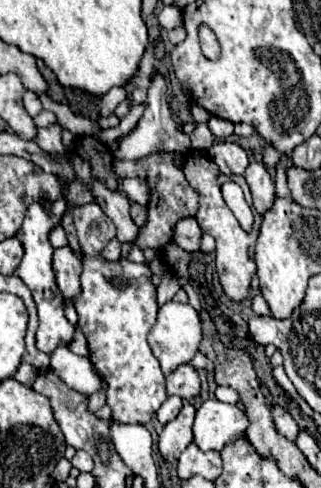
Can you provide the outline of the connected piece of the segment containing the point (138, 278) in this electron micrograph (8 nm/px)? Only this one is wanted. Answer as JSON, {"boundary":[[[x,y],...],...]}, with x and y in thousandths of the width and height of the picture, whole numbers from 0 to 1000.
{"boundary":[[[206,408],[206,420],[212,420],[212,436],[224,441],[224,449],[231,449],[231,465],[237,465],[237,473],[243,473],[243,490],[249,490],[249,502],[255,502],[255,523],[262,523],[262,551],[255,551],[255,559],[249,559],[249,600],[237,605],[237,617],[231,617],[231,629],[237,629],[237,637],[243,637],[243,658],[249,658],[249,670],[255,670],[255,678],[262,678],[262,686],[268,686],[268,695],[274,695],[274,711],[280,711],[280,740],[293,744],[293,752],[299,752],[299,760],[305,760],[305,768],[330,781],[330,789],[336,789],[336,801],[330,801],[330,826],[343,830],[343,838],[349,838],[349,859],[361,859],[361,863],[374,863],[374,867],[442,867],[442,871],[455,871],[455,867],[467,867],[467,859],[486,850],[486,842],[492,842],[492,834],[517,822],[517,793],[511,793],[511,768],[505,768],[505,756],[498,756],[498,744],[492,744],[492,736],[474,727],[474,719],[467,719],[467,707],[461,707],[461,699],[455,699],[455,686],[461,686],[461,678],[480,670],[480,662],[486,662],[486,641],[492,641],[492,625],[486,625],[486,588],[474,584],[474,559],[467,559],[467,551],[455,547],[455,539],[405,539],[405,535],[355,535],[355,539],[343,539],[343,535],[330,535],[324,527],[312,527],[312,514],[324,510],[324,502],[343,494],[343,486],[355,482],[355,461],[349,461],[349,453],[343,453],[343,445],[318,432],[318,424],[299,416],[299,412],[287,412],[287,416],[268,416],[268,420],[218,420],[212,416],[212,408]]]}

